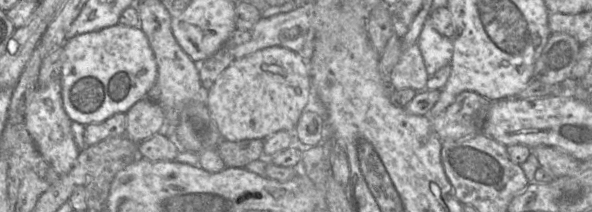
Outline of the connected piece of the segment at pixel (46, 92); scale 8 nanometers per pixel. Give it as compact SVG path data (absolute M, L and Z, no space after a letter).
M53 80L38 86L31 94L25 114L25 126L43 158L59 175L65 175L73 168L80 153L71 130L72 120L63 107L60 80Z

